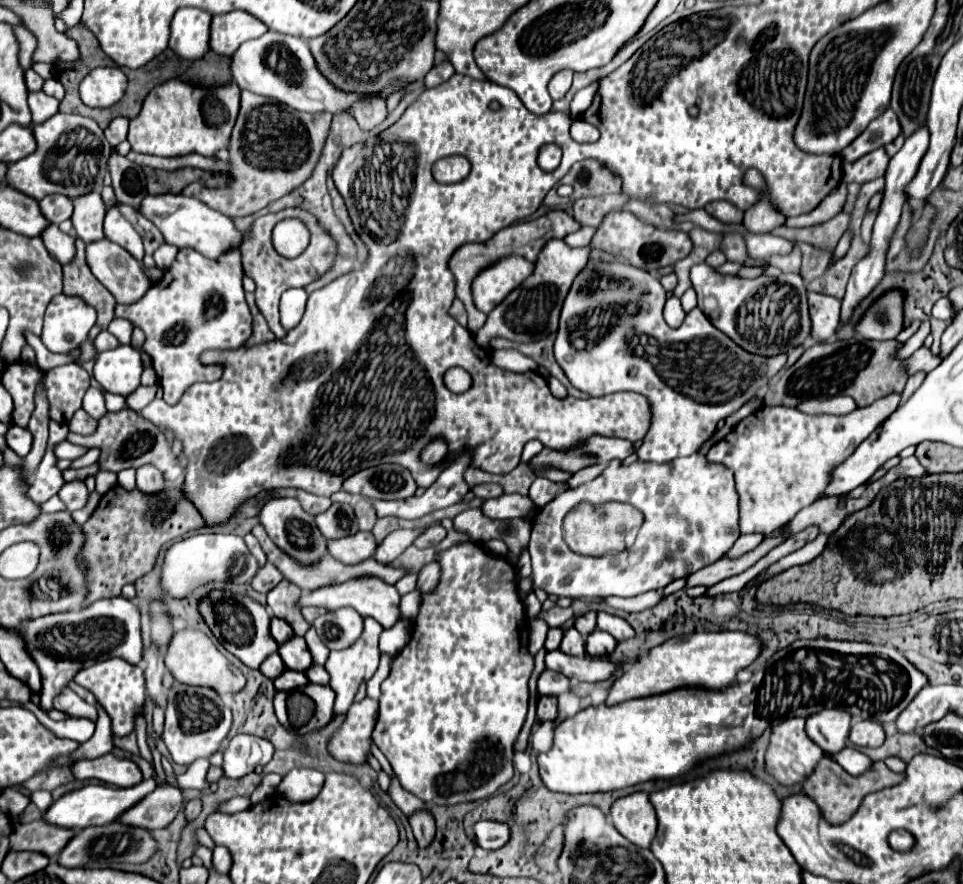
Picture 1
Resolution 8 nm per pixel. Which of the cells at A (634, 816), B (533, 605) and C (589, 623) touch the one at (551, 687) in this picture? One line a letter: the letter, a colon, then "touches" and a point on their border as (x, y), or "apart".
A: apart
B: apart
C: apart

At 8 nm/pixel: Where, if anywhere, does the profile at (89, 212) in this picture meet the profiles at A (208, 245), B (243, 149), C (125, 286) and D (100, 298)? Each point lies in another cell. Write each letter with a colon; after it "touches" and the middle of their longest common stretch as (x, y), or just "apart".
A: apart
B: apart
C: touches (95, 241)
D: touches (82, 240)

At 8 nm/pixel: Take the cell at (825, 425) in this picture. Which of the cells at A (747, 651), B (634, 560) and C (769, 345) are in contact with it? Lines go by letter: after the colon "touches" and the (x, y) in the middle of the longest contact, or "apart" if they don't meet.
A: apart
B: touches (734, 487)
C: apart

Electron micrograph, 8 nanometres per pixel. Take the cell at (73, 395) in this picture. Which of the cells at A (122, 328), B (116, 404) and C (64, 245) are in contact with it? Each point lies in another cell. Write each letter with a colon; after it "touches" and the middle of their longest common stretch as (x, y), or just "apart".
A: apart
B: apart
C: apart

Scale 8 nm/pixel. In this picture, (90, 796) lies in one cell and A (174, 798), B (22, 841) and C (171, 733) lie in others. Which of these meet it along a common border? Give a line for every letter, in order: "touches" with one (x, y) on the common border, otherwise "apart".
A: touches (139, 799)
B: touches (57, 826)
C: apart

